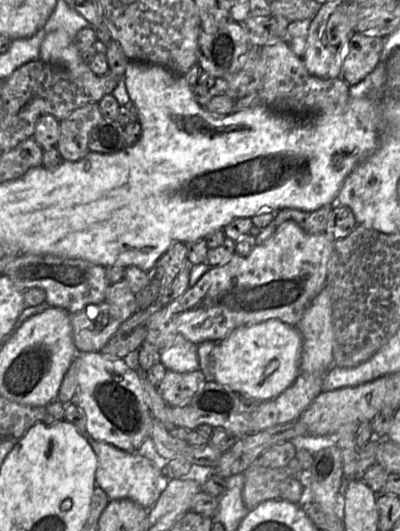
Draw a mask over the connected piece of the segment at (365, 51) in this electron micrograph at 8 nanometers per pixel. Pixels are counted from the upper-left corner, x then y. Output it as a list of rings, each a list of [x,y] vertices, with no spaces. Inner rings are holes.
[[[354,32],[349,39],[341,66],[341,78],[349,85],[359,84],[376,67],[384,37]]]

